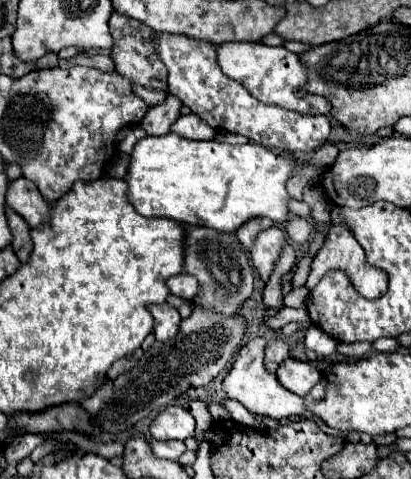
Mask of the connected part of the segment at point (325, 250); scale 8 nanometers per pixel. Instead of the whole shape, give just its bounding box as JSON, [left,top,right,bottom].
[307,223,387,299]

